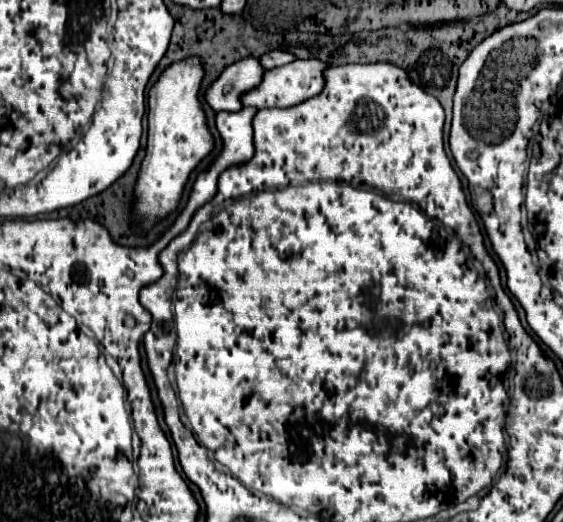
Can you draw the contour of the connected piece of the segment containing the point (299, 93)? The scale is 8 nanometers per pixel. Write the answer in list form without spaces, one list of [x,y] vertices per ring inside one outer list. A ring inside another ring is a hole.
[[[297,59],[289,65],[283,67],[275,67],[271,71],[267,71],[263,75],[263,81],[257,89],[245,93],[241,97],[243,105],[251,105],[257,109],[265,109],[265,107],[291,107],[297,105],[301,101],[307,101],[311,97],[315,97],[317,93],[321,93],[321,87],[325,87],[325,69],[329,69],[327,63],[317,61],[317,59]]]

